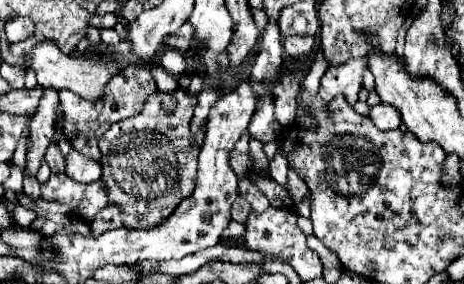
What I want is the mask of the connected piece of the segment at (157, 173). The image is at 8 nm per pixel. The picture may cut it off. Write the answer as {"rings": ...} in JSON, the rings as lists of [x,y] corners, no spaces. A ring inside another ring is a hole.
{"rings":[[[185,90],[153,92],[147,96],[139,114],[115,122],[115,126],[99,138],[103,174],[97,182],[79,184],[67,178],[67,174],[53,172],[41,186],[41,198],[67,204],[71,212],[87,224],[91,224],[95,215],[109,204],[123,206],[125,228],[151,228],[163,224],[195,186],[199,150],[189,146],[189,122],[193,108],[195,96],[189,96]]]}

